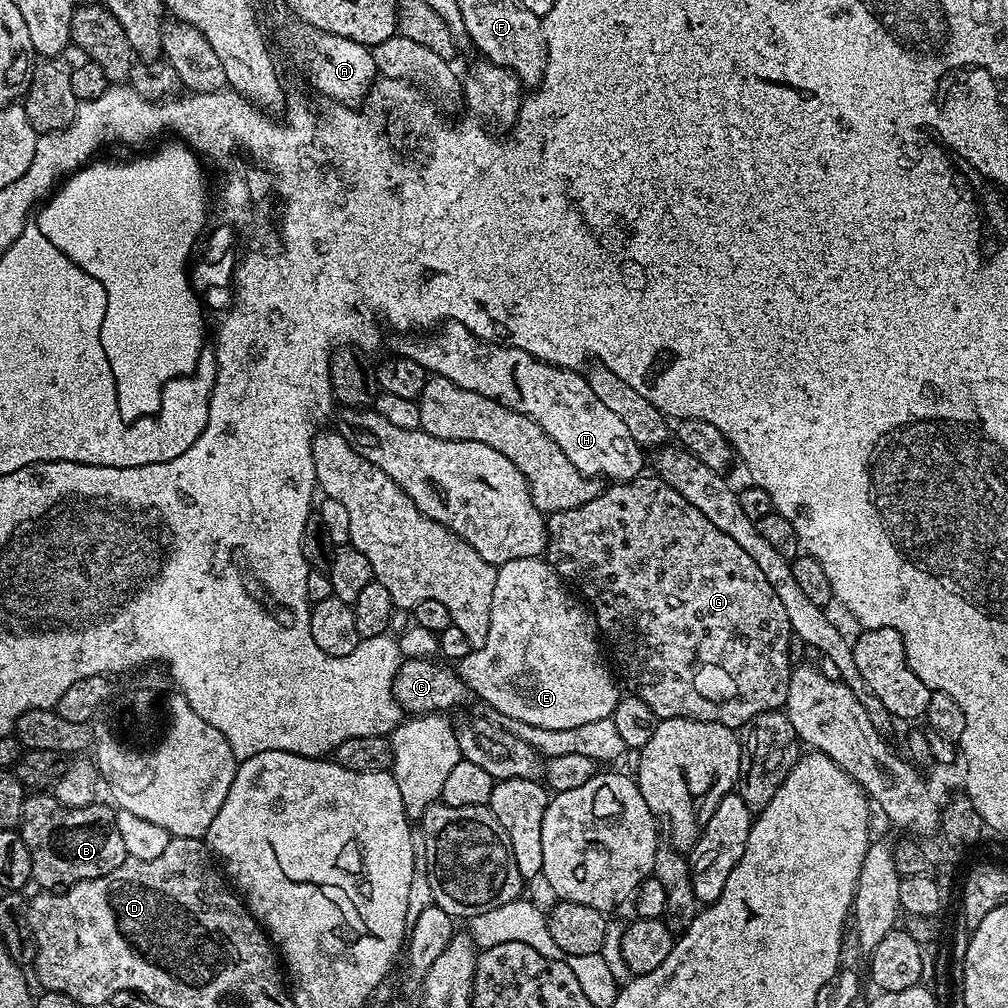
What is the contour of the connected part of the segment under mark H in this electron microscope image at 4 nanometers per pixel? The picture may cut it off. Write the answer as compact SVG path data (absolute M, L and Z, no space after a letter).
M453 320L441 323L427 334L404 335L408 336L400 340L399 355L418 362L429 374L446 378L462 390L474 390L474 394L482 394L482 398L490 398L518 414L526 414L531 420L538 422L538 426L542 426L542 430L546 430L546 434L550 434L554 442L558 442L558 450L562 450L562 454L566 454L566 458L574 462L574 470L578 470L583 476L603 478L608 482L623 482L632 480L645 471L645 449L630 436L622 419L594 394L587 379L579 371L548 364L534 358L526 350L512 348L509 344L480 340L473 332Z

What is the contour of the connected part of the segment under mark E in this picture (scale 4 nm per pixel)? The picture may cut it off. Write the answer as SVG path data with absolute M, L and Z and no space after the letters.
M533 556L515 559L497 567L493 601L490 604L490 630L487 631L486 642L482 647L473 649L470 655L460 660L456 669L464 680L464 684L467 685L474 696L477 695L492 709L506 716L509 721L520 721L526 725L538 726L540 729L570 729L571 727L582 726L583 723L611 719L615 708L617 708L618 701L622 697L621 691L618 692L616 682L609 668L604 665L604 658L597 638L599 640L600 631L591 609L569 590L565 581L561 579L556 569L548 561Z

